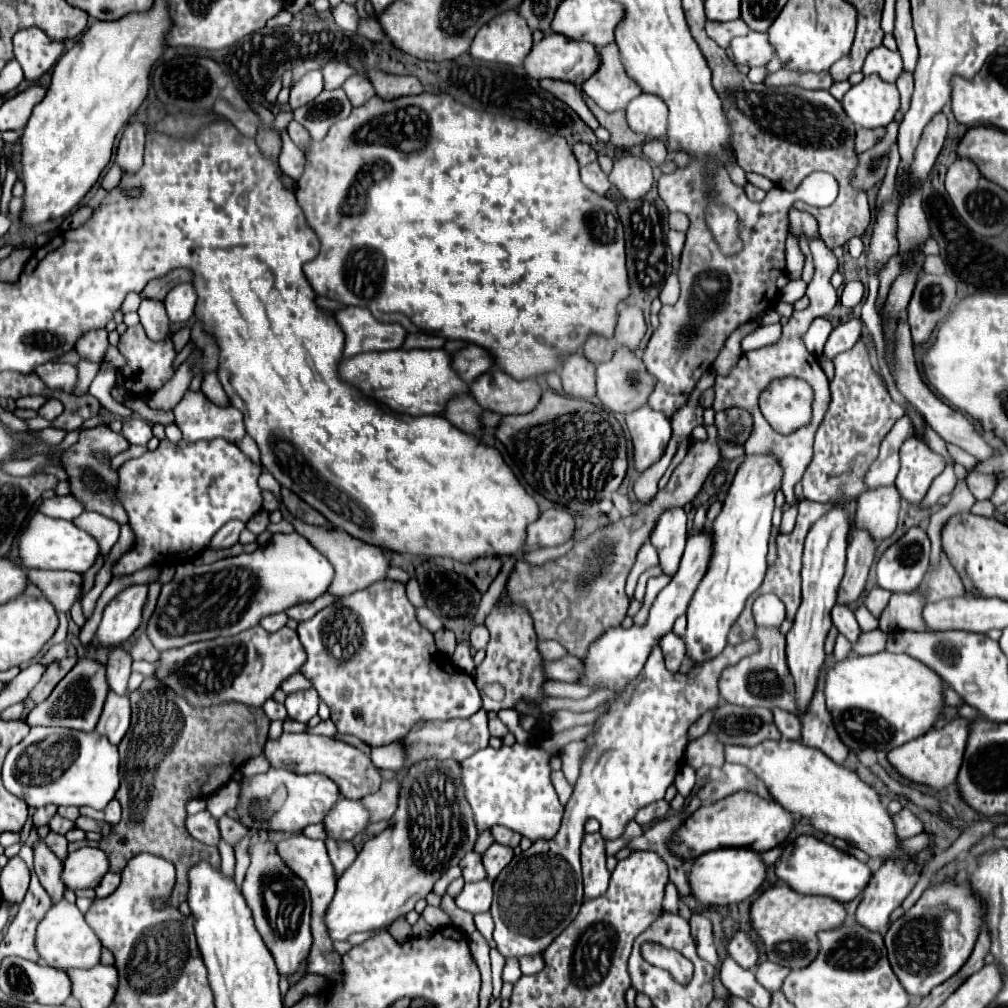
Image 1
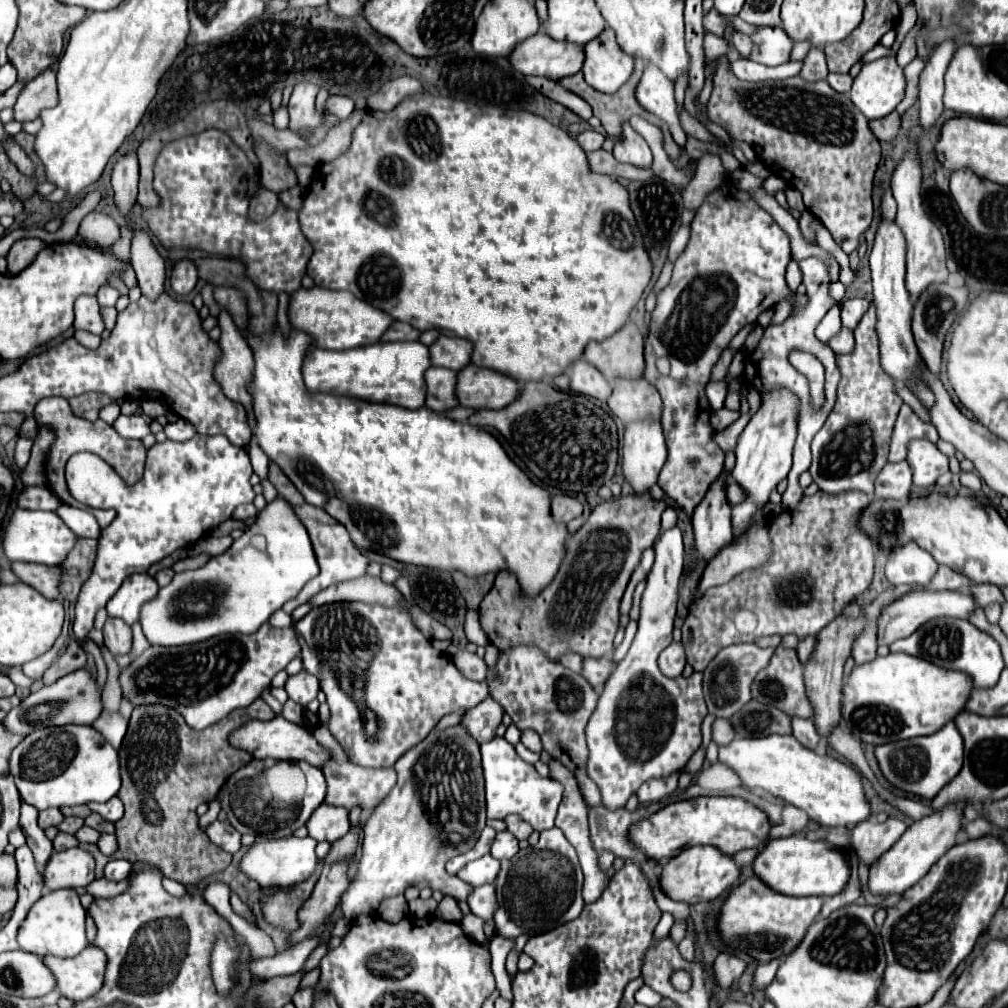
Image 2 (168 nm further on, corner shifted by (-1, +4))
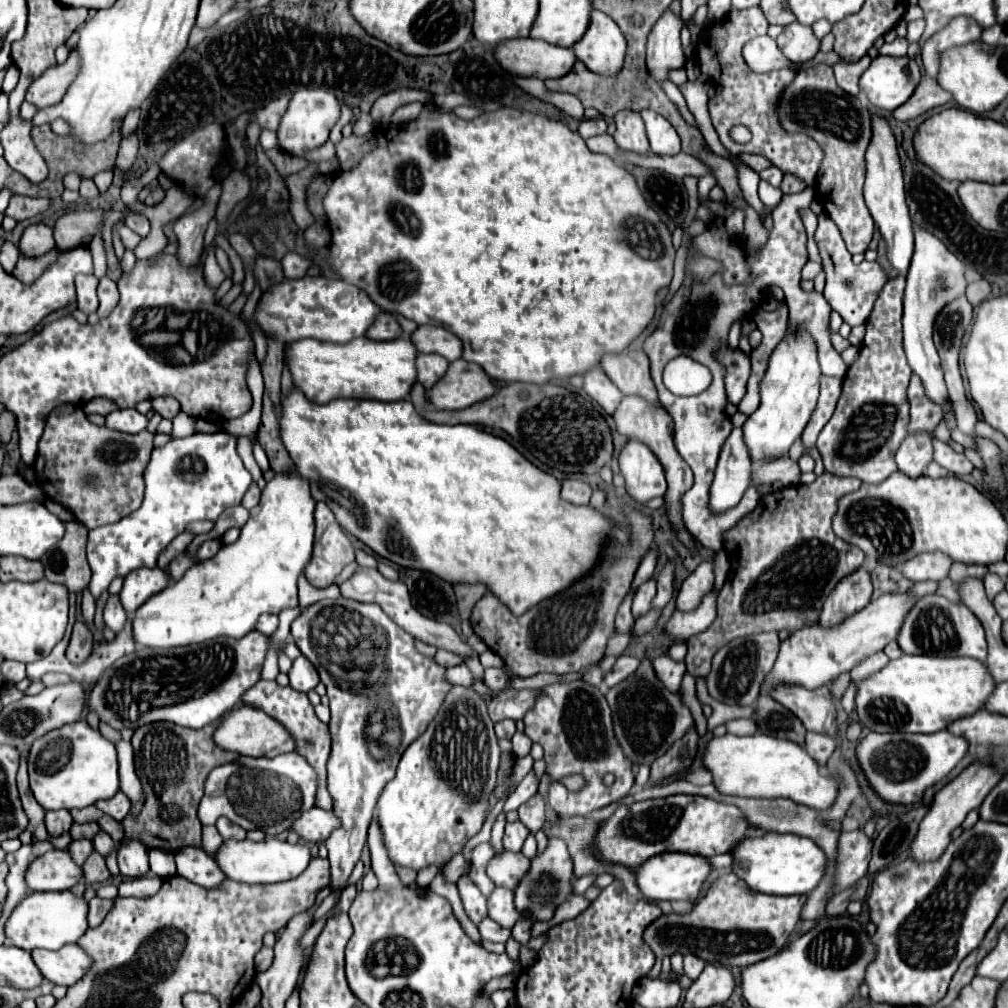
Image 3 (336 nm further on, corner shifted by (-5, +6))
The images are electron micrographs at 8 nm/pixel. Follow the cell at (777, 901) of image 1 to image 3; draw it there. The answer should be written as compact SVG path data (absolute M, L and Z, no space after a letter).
M721 875L693 907L685 913L669 913L657 917L643 931L643 941L655 953L655 967L661 969L663 957L671 957L675 951L685 955L697 955L705 963L723 967L747 967L771 957L785 947L787 937L799 921L805 895L775 897L751 891L737 875Z

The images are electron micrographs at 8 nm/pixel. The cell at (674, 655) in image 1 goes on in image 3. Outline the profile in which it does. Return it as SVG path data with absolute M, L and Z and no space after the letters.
M661 655L661 657L655 657L653 669L657 673L657 679L665 685L665 689L669 689L673 693L679 691L681 677L685 673L685 663L677 663L669 655Z

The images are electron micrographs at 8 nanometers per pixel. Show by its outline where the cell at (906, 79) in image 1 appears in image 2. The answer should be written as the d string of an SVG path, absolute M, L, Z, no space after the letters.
M911 29L911 33L905 37L905 41L903 41L903 45L901 45L899 53L897 53L899 67L909 65L917 57L917 51L915 51L915 33L917 33L917 29Z

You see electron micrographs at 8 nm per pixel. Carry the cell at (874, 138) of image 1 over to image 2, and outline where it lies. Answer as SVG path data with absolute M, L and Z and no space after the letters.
M891 113L889 117L883 117L881 121L869 121L869 129L879 141L893 141L901 129L901 121L897 113Z

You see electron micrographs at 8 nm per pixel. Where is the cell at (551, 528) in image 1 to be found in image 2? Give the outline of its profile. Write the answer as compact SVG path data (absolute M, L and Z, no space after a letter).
M555 495L551 499L551 515L555 523L569 523L583 513L583 505L571 495Z

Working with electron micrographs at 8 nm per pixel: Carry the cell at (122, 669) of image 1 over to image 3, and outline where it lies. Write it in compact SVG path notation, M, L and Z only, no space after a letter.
M109 595L107 599L107 605L105 605L105 611L103 611L103 617L105 617L105 623L117 633L121 631L121 627L125 625L127 621L127 615L125 615L125 609L119 601L119 595Z

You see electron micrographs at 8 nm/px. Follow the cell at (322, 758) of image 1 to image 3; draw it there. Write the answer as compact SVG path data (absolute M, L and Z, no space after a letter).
M237 707L225 713L223 721L217 725L213 733L213 741L225 751L233 751L249 757L275 757L293 751L293 739L289 739L289 731L285 731L281 723L277 723L273 717L253 707Z

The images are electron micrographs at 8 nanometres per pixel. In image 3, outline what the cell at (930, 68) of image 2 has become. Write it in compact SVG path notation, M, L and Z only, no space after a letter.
M961 15L961 17L953 19L949 25L945 25L945 29L937 31L937 35L927 39L923 45L923 67L925 67L927 75L937 77L941 51L959 47L959 45L967 45L967 43L975 43L981 39L981 31L983 29L979 23L975 23L975 19Z

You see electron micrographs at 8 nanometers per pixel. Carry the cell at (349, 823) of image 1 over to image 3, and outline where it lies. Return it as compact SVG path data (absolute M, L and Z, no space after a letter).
M313 807L293 821L291 831L297 833L299 839L303 839L305 843L323 843L335 827L337 817L331 811L321 811L319 807Z

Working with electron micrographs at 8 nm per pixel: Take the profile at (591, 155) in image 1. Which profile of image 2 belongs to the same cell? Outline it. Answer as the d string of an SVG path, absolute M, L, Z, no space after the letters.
M583 131L583 133L577 137L577 143L581 145L581 149L583 149L585 153L601 149L603 141L605 141L605 137L603 137L601 133L597 133L597 131Z

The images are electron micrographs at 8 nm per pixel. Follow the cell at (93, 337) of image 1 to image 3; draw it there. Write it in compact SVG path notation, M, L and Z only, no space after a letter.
M79 273L75 277L77 305L87 315L93 313L93 311L97 311L97 307L99 307L99 301L97 301L97 283L99 283L99 279L95 275L83 275L83 273Z

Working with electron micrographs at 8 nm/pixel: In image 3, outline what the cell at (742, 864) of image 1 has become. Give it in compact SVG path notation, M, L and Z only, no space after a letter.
M661 853L647 859L643 865L635 869L635 879L639 891L649 901L695 901L701 891L701 883L707 879L711 865L705 857L685 855L685 853Z

